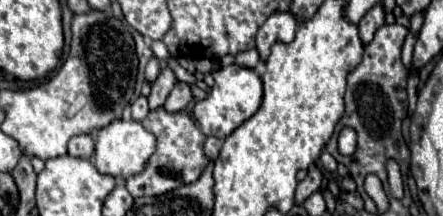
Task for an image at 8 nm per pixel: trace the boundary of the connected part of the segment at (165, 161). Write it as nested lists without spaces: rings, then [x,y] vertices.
[[[159,107],[157,111],[151,111],[145,117],[143,127],[157,137],[157,147],[155,153],[149,157],[143,173],[139,173],[137,177],[129,177],[129,181],[125,183],[127,191],[133,197],[143,197],[143,195],[157,197],[161,193],[177,189],[177,185],[193,183],[201,177],[201,173],[209,165],[203,153],[205,135],[197,129],[197,125],[187,113],[165,113],[165,109]]]

